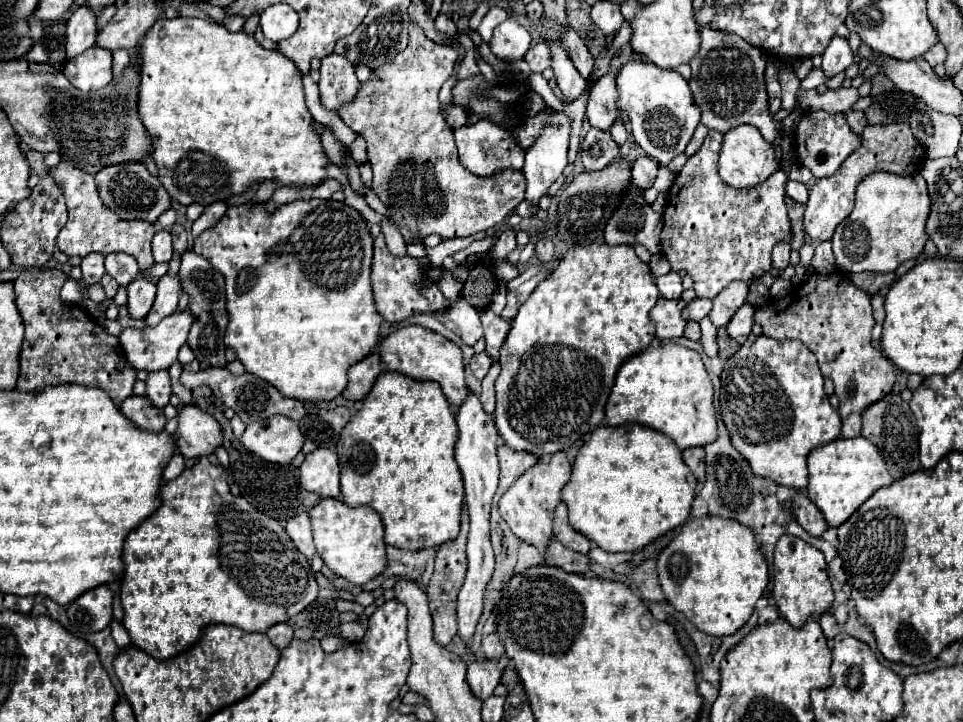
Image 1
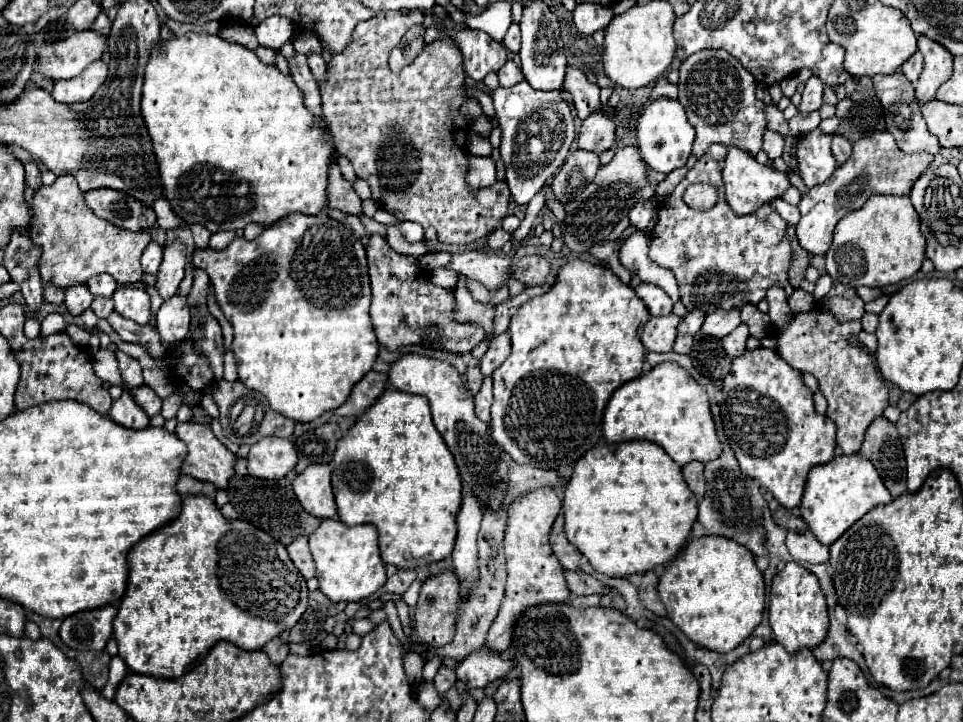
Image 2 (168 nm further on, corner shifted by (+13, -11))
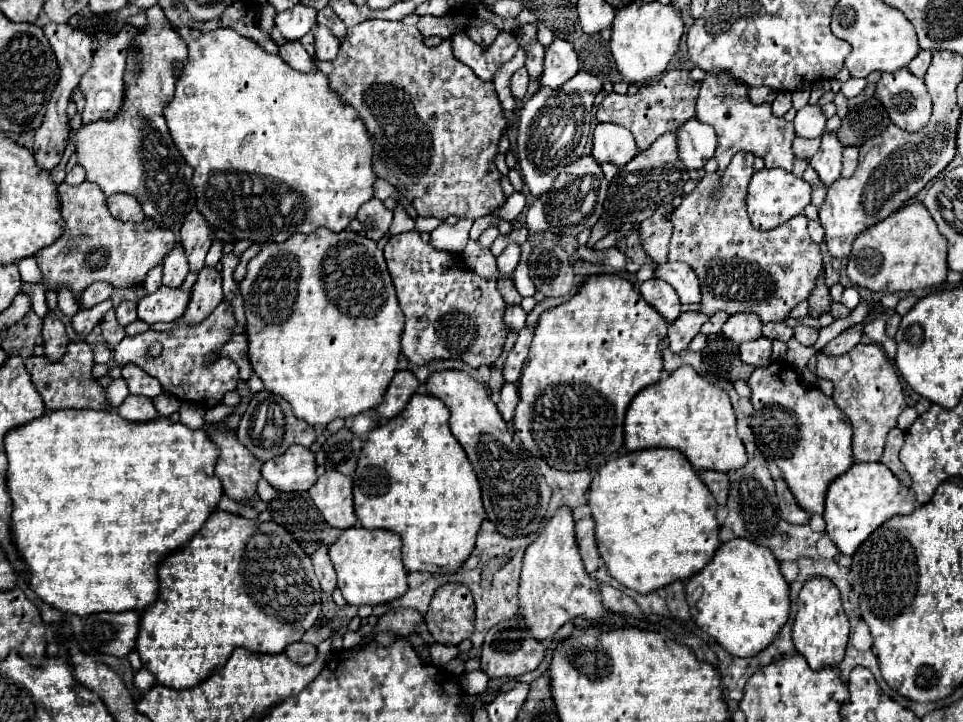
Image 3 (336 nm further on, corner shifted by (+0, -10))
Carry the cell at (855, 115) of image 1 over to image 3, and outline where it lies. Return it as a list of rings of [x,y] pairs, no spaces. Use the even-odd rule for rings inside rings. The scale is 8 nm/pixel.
[[[845,147],[843,149],[843,173],[841,177],[851,177],[855,167],[857,167],[857,157],[859,157],[859,149],[857,147]]]

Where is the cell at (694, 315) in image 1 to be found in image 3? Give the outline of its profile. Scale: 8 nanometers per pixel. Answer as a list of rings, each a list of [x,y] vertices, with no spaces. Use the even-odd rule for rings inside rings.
[[[717,311],[715,315],[711,315],[711,319],[701,327],[701,333],[705,333],[705,335],[711,335],[711,333],[717,333],[717,331],[721,331],[721,327],[723,327],[723,323],[729,319],[729,315],[725,313],[725,311]]]

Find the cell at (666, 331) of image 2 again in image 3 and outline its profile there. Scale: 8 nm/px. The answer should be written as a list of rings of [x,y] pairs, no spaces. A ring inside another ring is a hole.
[[[701,311],[697,313],[681,313],[679,319],[675,323],[669,325],[669,349],[673,353],[681,353],[683,349],[687,349],[687,345],[691,343],[691,339],[699,333],[701,325],[707,321],[709,317]]]

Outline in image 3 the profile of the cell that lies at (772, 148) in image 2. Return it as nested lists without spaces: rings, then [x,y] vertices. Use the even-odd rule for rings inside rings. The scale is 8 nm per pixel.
[[[795,137],[793,149],[795,149],[795,155],[797,157],[807,159],[807,157],[811,157],[817,151],[817,143],[813,139],[799,139],[799,137]]]

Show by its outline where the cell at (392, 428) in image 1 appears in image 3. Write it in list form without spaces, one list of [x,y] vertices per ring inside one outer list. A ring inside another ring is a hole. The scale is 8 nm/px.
[[[415,393],[411,397],[411,401],[407,403],[407,407],[393,419],[389,419],[385,425],[373,429],[369,433],[369,439],[365,443],[365,449],[361,453],[357,471],[355,471],[355,487],[353,487],[353,495],[355,495],[355,515],[359,517],[361,525],[365,529],[387,529],[397,533],[403,539],[403,563],[407,567],[407,571],[427,571],[427,573],[455,573],[461,569],[461,565],[467,561],[467,557],[471,555],[473,547],[475,547],[475,539],[479,533],[479,527],[485,519],[485,511],[483,511],[483,503],[481,503],[481,489],[479,489],[479,481],[477,475],[467,459],[467,453],[463,451],[463,447],[459,445],[459,441],[453,437],[453,433],[449,431],[449,409],[445,407],[443,401],[439,401],[433,395],[419,395]]]

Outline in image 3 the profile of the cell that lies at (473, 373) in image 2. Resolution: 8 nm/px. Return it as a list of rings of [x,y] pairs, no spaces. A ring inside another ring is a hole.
[[[493,367],[493,369],[491,369],[489,391],[491,391],[491,393],[499,393],[499,389],[503,387],[503,383],[505,383],[505,379],[503,379],[503,373],[501,373],[501,369],[499,369],[499,367]]]

